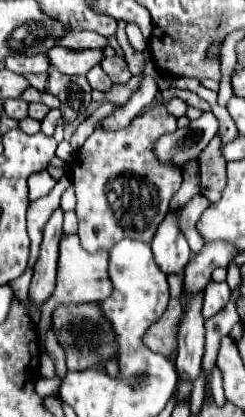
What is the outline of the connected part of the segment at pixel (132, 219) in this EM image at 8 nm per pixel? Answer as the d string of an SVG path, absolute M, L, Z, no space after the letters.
M158 103L150 114L135 117L131 125L121 131L93 131L79 149L79 155L75 151L71 175L77 195L79 241L87 253L101 249L109 251L121 239L151 243L159 223L167 215L169 199L183 183L179 169L171 165L159 165L155 155L151 155L151 143L159 135L175 129L175 117L168 113L162 103Z

